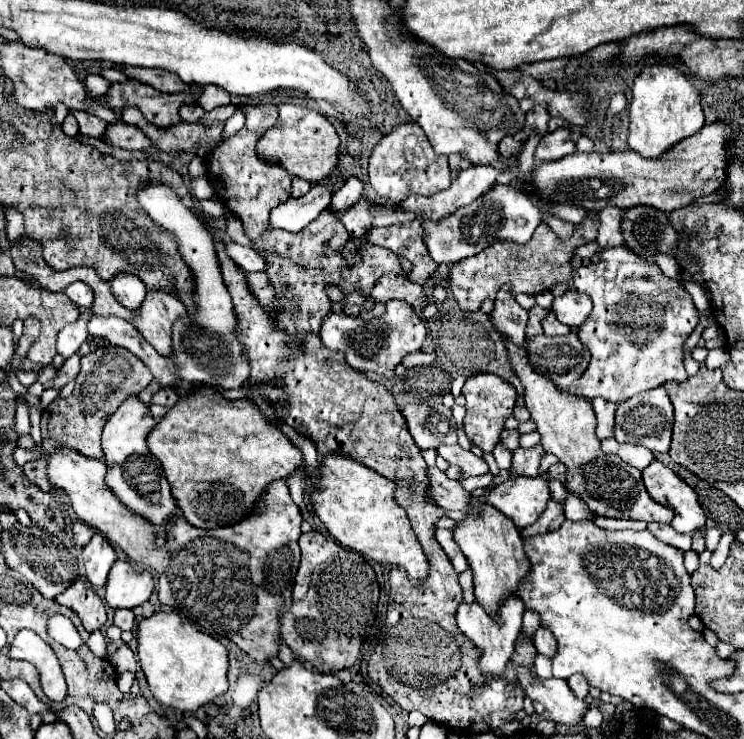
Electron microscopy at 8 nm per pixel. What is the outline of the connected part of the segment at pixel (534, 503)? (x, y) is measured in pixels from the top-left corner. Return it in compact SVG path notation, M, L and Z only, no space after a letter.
M512 477L496 485L488 493L488 503L502 511L518 529L534 523L546 503L550 501L550 491L544 477Z

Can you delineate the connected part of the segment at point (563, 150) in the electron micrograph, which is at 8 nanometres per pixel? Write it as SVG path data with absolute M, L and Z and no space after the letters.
M558 127L556 131L546 133L540 139L534 157L538 161L556 161L556 159L562 159L562 157L574 153L576 147L570 137L572 137L572 131L568 127Z

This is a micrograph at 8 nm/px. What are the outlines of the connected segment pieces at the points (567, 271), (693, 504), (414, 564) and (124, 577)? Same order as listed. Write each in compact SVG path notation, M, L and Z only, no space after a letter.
M590 213L582 223L576 225L574 235L566 239L560 239L546 223L540 223L526 245L516 245L514 241L498 241L486 247L482 253L450 267L452 295L456 297L460 309L478 311L482 301L496 299L496 293L504 283L510 283L514 287L514 293L526 293L526 295L538 295L550 291L554 285L566 285L568 289L574 289L570 259L580 245L586 245L596 239L598 227L600 227L598 213Z
M654 459L642 469L642 481L656 503L666 503L666 507L674 511L674 529L678 533L694 533L704 527L706 513L698 503L696 491L670 467Z
M342 455L324 457L320 479L316 483L316 493L312 495L312 507L318 519L324 523L328 533L360 553L378 563L388 563L406 571L408 579L424 581L428 577L428 559L410 527L404 509L394 501L394 483L368 467L360 467L354 459L342 459Z
M116 559L106 581L106 603L114 609L132 609L150 599L154 579L150 571L136 571L128 561Z

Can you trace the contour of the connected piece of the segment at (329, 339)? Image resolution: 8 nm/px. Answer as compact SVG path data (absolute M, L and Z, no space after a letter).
M388 301L382 317L362 319L340 313L330 313L320 329L320 341L338 353L344 353L348 365L360 373L378 373L384 379L394 379L394 369L408 353L418 351L426 339L426 325L420 315L404 301Z

